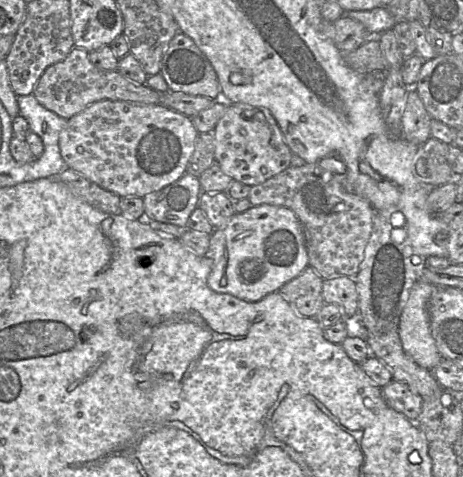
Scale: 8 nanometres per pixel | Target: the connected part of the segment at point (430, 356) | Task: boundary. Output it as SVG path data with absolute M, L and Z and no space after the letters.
M416 281L398 323L398 334L405 353L420 367L433 370L441 361L430 330L429 301L435 286Z

